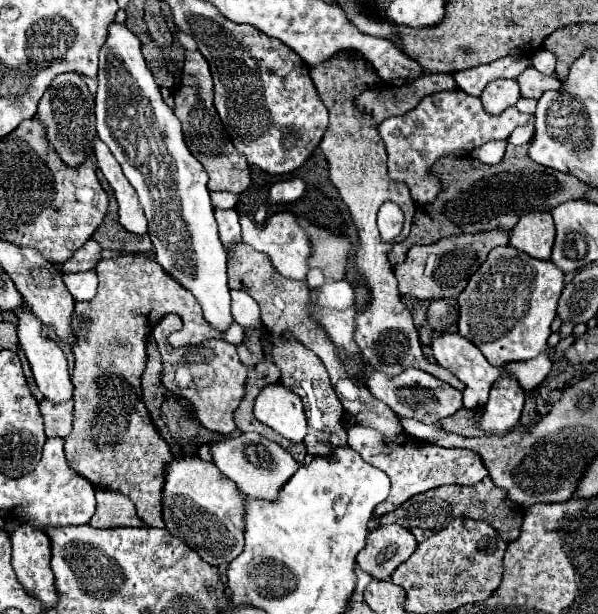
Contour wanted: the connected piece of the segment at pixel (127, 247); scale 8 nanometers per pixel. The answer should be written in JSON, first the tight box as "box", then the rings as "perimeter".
{"box":[93,182,151,254],"perimeter":[[[101,182],[103,190],[109,196],[109,210],[105,214],[105,220],[101,222],[101,226],[95,230],[93,240],[99,242],[99,246],[105,248],[115,248],[121,250],[125,254],[135,254],[135,252],[145,252],[151,250],[151,240],[147,234],[137,236],[137,234],[129,234],[119,222],[117,222],[117,200],[113,198],[113,190],[109,188],[109,182]]]}

